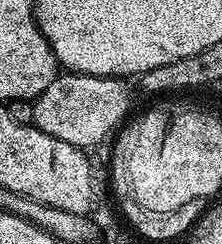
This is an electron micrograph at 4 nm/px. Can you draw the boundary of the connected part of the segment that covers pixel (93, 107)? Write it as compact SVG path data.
M60 72L53 83L49 83L49 87L45 87L45 91L41 91L41 95L35 98L33 124L36 129L45 131L45 135L61 139L61 143L69 143L84 151L90 150L90 145L101 144L107 136L110 138L120 128L121 123L128 120L131 89L127 85L130 84L121 77Z

